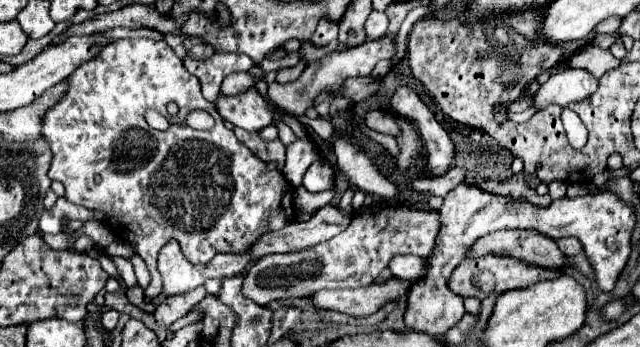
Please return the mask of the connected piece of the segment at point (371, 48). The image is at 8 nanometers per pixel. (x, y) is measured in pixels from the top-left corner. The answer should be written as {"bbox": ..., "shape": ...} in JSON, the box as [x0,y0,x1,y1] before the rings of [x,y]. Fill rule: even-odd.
{"bbox":[268,34,395,116],"shape":[[[389,34],[379,38],[379,40],[365,40],[359,46],[347,48],[347,50],[335,50],[335,52],[327,52],[323,58],[319,58],[317,62],[309,64],[309,68],[305,68],[305,72],[301,74],[299,80],[289,82],[289,84],[277,84],[273,82],[269,84],[268,95],[270,99],[283,110],[289,112],[293,116],[303,116],[305,110],[313,104],[313,98],[321,92],[329,92],[331,96],[339,96],[343,90],[343,84],[347,78],[355,78],[355,76],[369,76],[371,70],[375,68],[375,64],[383,58],[393,58],[395,56],[395,38],[391,38]]]}

